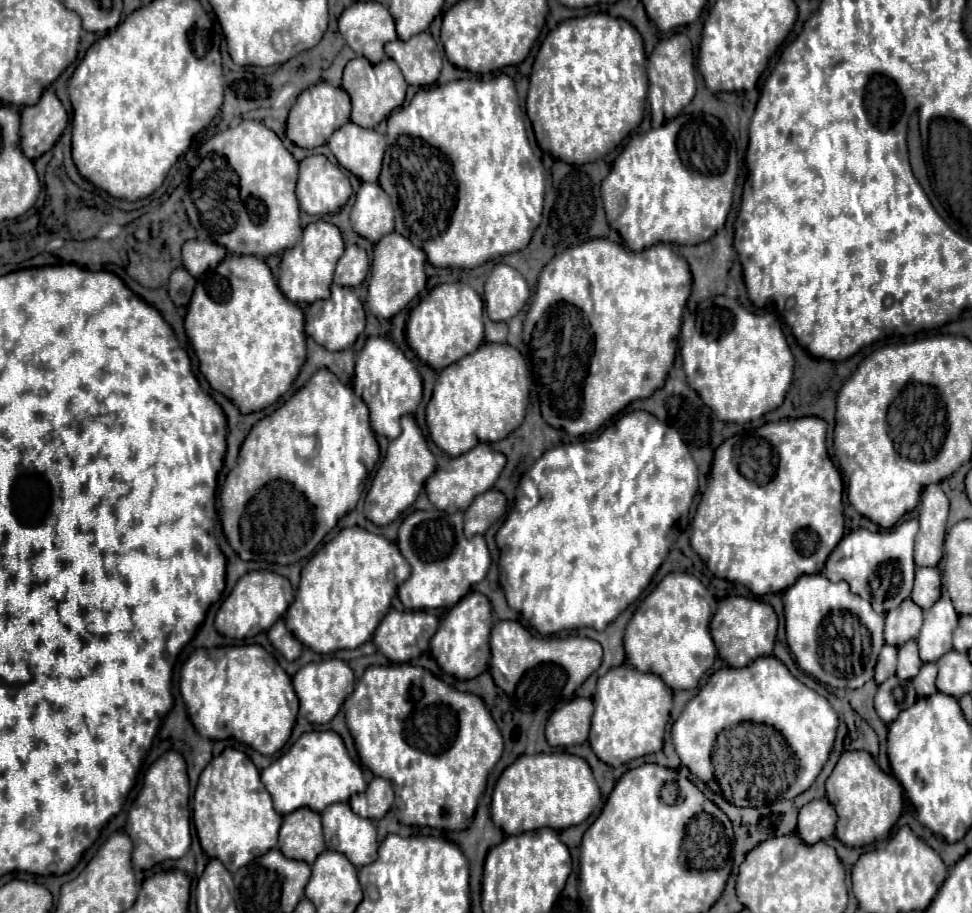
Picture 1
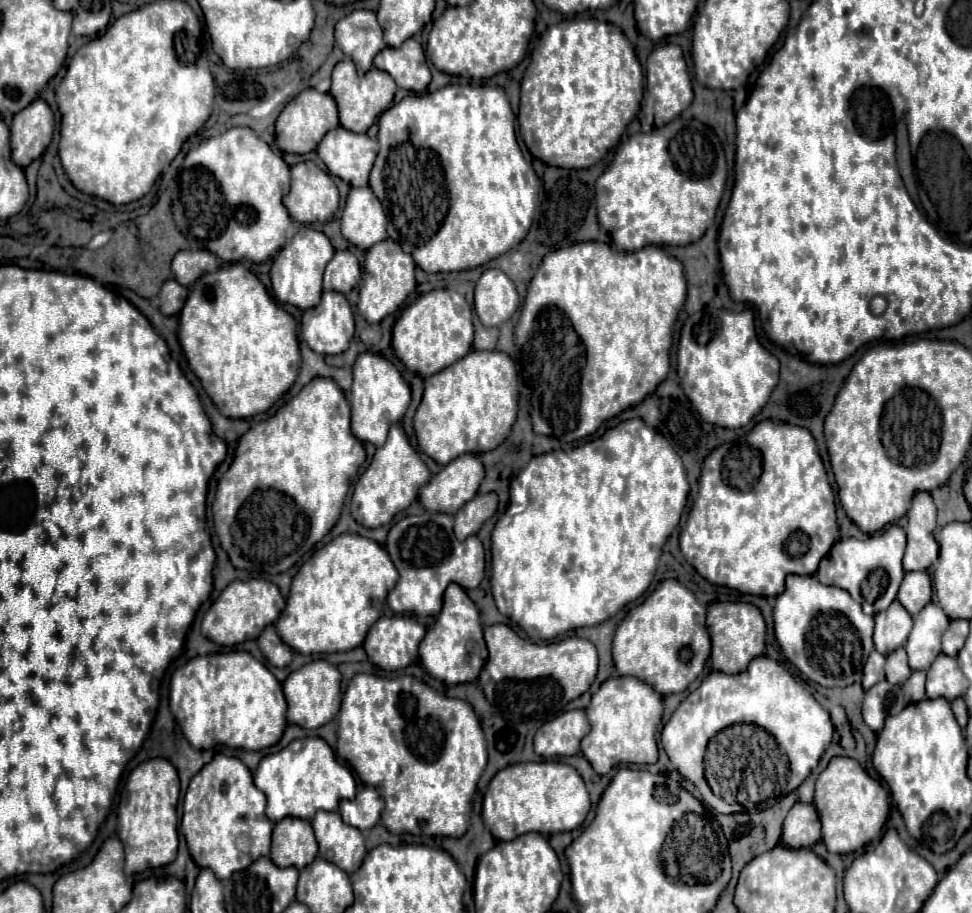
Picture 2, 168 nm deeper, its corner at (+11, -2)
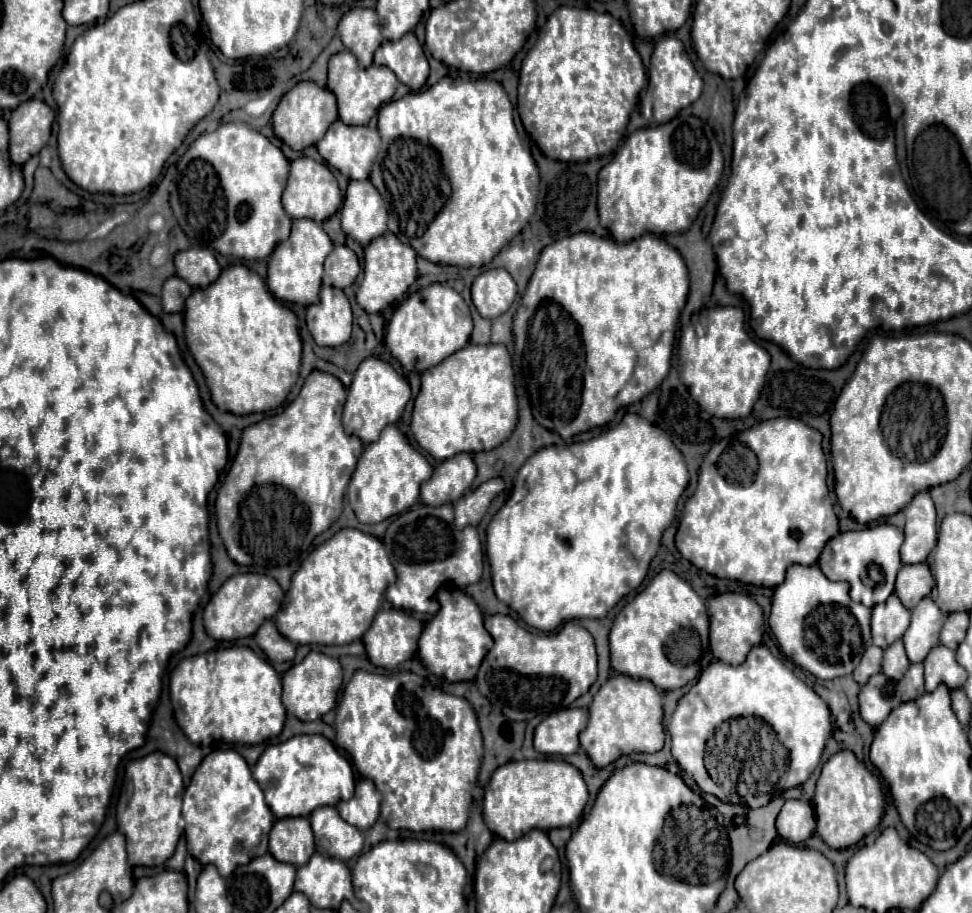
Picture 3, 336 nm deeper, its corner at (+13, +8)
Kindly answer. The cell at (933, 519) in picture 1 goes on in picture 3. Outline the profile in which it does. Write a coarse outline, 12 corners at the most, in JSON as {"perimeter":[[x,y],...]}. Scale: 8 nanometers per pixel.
{"perimeter":[[919,492],[905,512],[903,564],[925,562],[937,544],[935,506]]}

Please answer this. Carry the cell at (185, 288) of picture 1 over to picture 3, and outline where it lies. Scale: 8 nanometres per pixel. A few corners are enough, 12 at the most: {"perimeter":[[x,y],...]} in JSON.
{"perimeter":[[171,276],[163,284],[163,310],[183,312],[193,288]]}

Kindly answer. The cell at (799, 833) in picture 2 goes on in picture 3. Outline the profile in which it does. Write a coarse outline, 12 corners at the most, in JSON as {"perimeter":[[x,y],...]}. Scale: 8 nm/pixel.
{"perimeter":[[787,800],[777,816],[777,832],[801,844],[815,832],[809,802]]}

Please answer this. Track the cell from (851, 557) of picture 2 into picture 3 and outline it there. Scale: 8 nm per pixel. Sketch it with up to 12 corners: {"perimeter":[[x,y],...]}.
{"perimeter":[[891,524],[833,536],[819,568],[851,598],[885,602],[901,568]]}

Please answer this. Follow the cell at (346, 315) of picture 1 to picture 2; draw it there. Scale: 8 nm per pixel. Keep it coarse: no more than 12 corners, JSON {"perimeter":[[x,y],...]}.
{"perimeter":[[339,292],[301,316],[301,338],[319,354],[341,354],[355,332]]}

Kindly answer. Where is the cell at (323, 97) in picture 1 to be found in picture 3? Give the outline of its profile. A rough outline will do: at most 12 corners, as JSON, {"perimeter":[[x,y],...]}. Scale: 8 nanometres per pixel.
{"perimeter":[[299,82],[275,108],[289,148],[317,144],[335,120],[333,92]]}

